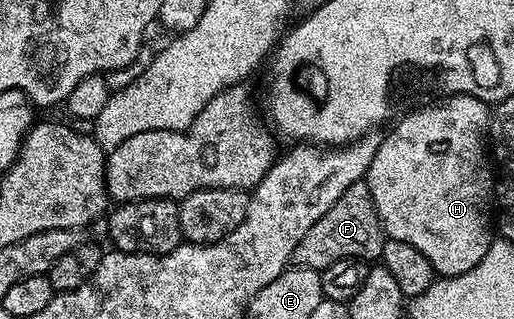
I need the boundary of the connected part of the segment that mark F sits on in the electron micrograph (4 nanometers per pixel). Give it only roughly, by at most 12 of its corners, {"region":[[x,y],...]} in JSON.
{"region":[[362,179],[303,235],[293,265],[380,258],[385,229]]}

